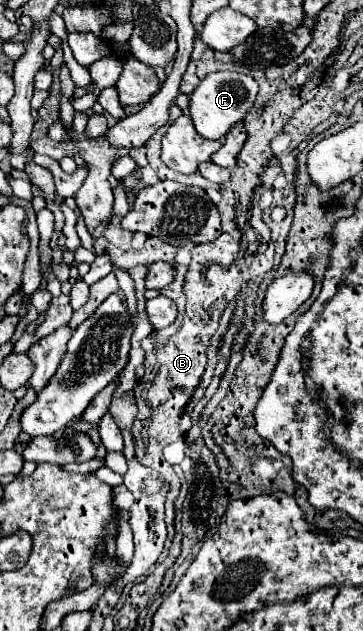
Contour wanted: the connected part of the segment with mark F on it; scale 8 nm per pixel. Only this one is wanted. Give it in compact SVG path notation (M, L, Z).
M231 71L209 73L189 95L189 113L197 133L205 139L223 139L227 129L231 129L231 125L239 123L247 115L247 111L255 101L257 91L259 91L259 85L249 75L231 73Z

